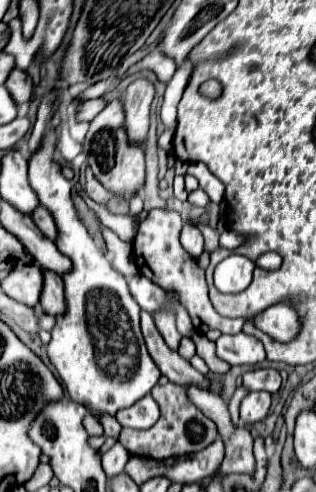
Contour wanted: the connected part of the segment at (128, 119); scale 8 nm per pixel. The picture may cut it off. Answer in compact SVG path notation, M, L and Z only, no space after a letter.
M135 80L127 86L123 94L123 110L125 110L125 130L129 144L137 144L145 148L147 132L149 132L149 106L153 102L155 90L149 80Z

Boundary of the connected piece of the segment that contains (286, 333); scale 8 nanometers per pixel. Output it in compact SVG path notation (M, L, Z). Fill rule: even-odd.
M287 304L271 306L271 310L265 310L255 318L255 324L275 340L291 340L295 330L299 330L299 318L295 318L295 310Z

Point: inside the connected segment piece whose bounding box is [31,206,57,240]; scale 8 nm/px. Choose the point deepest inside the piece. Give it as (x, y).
(41, 217)

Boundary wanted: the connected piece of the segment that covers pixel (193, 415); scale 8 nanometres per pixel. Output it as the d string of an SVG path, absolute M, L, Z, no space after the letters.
M167 382L165 386L155 386L151 390L153 398L157 400L161 408L161 418L147 430L135 430L135 428L121 428L119 442L135 456L145 456L153 460L163 460L171 456L183 456L183 454L193 454L195 450L207 448L215 438L217 438L217 426L211 418L207 418L187 396L187 388L175 386Z

